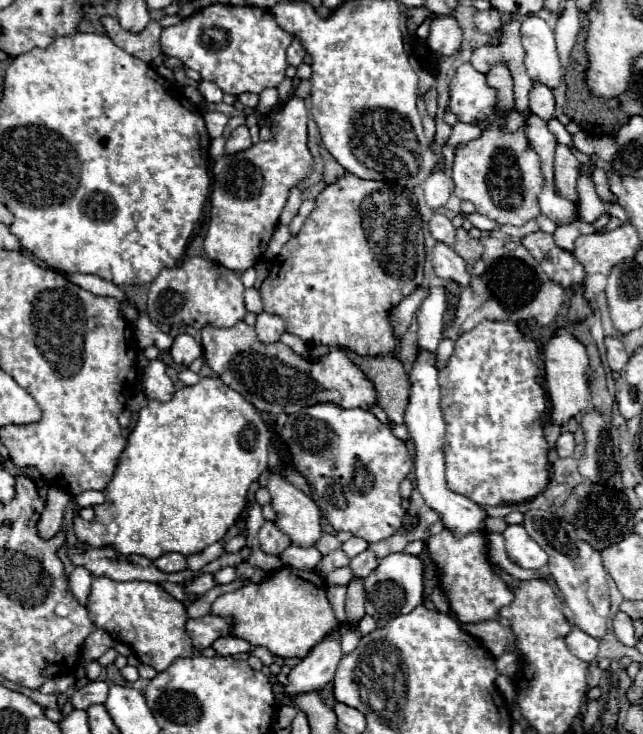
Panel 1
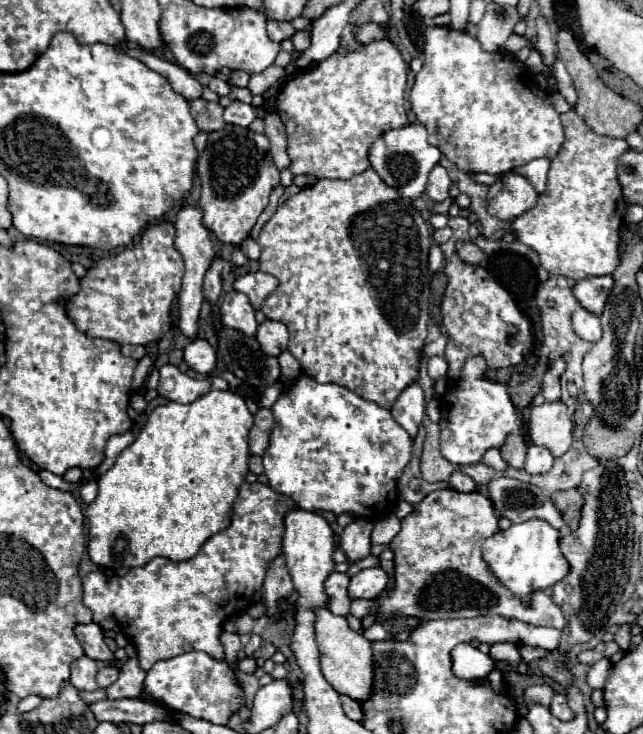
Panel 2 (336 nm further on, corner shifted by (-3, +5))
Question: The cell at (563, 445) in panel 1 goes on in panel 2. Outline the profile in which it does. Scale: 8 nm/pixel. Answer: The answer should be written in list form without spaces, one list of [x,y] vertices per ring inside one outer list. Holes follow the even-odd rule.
[[[529,445],[529,451],[527,451],[527,461],[525,461],[525,471],[531,473],[531,475],[537,475],[537,473],[547,473],[551,467],[553,467],[553,461],[555,457],[551,455],[549,449],[541,447],[541,445]]]

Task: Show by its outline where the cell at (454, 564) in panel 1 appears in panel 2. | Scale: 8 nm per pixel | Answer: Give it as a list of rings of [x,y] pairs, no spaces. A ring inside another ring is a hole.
[[[453,489],[429,493],[415,505],[415,513],[401,521],[401,531],[389,545],[395,553],[395,589],[391,593],[383,591],[373,601],[351,599],[351,615],[363,619],[369,613],[377,613],[379,623],[391,615],[413,615],[419,619],[501,615],[537,627],[563,629],[567,621],[551,595],[537,589],[529,595],[529,603],[523,603],[499,583],[483,561],[481,545],[487,535],[495,535],[497,531],[499,523],[493,503],[481,493],[459,493]]]

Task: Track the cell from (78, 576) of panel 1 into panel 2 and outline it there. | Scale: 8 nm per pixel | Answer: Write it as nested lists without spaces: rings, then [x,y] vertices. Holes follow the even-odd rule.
[[[209,391],[203,397],[199,397],[197,401],[189,404],[181,404],[175,401],[169,401],[165,405],[155,407],[149,417],[145,427],[139,431],[137,439],[117,457],[115,465],[105,471],[99,477],[99,495],[97,499],[89,505],[87,511],[87,519],[89,519],[89,557],[95,565],[103,565],[109,569],[119,569],[119,567],[141,567],[145,563],[149,563],[155,557],[167,557],[171,561],[187,561],[191,557],[195,557],[199,553],[199,549],[203,547],[203,543],[223,531],[229,523],[231,523],[231,515],[233,515],[233,503],[237,499],[239,487],[245,483],[245,475],[249,473],[249,449],[247,449],[247,441],[249,441],[249,431],[253,427],[253,415],[249,413],[243,397],[239,397],[233,391]]]

